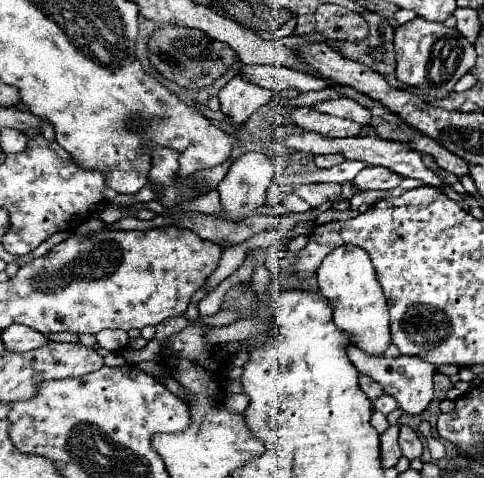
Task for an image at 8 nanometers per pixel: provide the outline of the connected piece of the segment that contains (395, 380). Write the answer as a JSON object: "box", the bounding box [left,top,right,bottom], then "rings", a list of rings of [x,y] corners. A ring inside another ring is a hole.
{"box":[346,345,434,415],"rings":[[[348,345],[346,353],[348,353],[350,361],[354,363],[354,367],[358,371],[370,375],[374,381],[378,381],[382,385],[382,389],[386,393],[390,393],[398,401],[398,407],[402,411],[406,411],[408,415],[420,415],[432,403],[432,399],[434,399],[434,395],[432,395],[434,365],[428,365],[420,357],[404,357],[404,355],[396,357],[396,359],[390,359],[390,357],[370,357],[370,355],[366,355],[362,349],[358,349],[354,345]]]}

